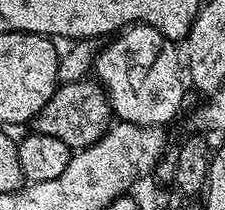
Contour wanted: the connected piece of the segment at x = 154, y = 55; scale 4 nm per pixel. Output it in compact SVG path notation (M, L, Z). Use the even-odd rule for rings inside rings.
M141 23L126 27L111 41L98 51L93 69L109 98L110 111L122 122L164 127L178 114L183 102L185 80L179 74L181 54L176 43Z

